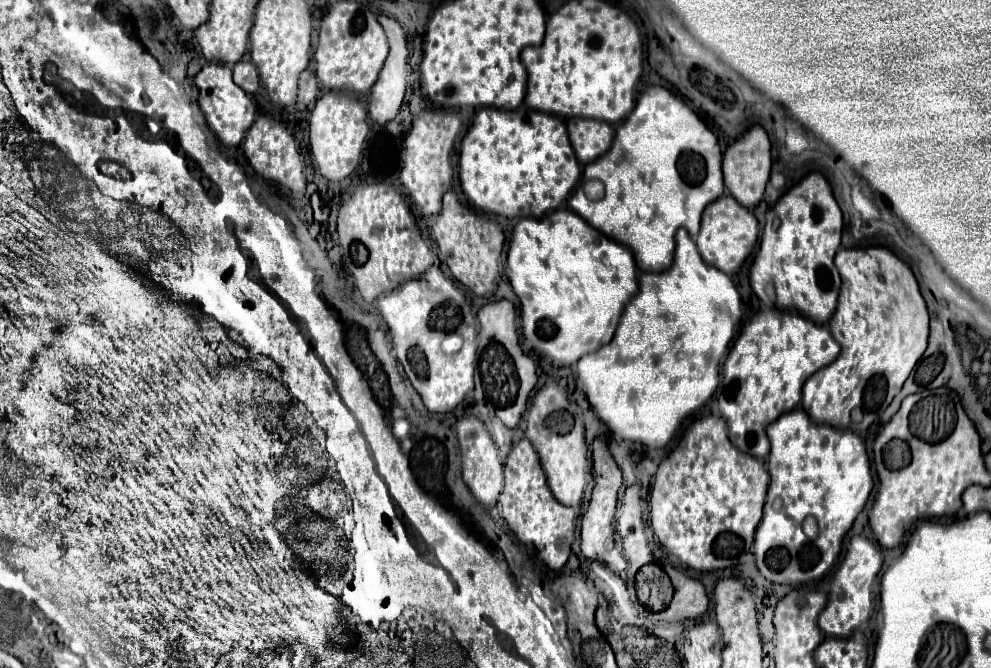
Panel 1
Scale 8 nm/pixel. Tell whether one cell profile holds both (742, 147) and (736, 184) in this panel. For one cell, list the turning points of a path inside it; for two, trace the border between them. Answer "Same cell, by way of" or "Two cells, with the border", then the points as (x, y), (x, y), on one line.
Same cell, by way of (729, 164)

